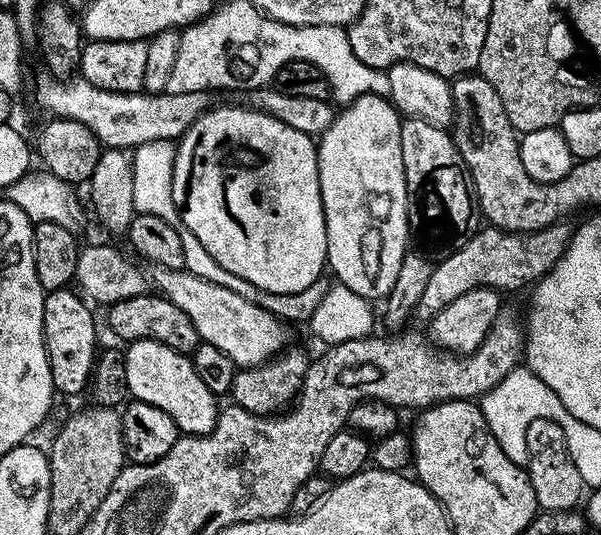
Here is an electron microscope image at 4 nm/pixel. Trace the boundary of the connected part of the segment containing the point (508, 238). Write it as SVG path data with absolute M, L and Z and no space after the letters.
M559 222L535 232L505 232L503 228L486 226L483 232L475 231L451 256L433 265L431 277L425 284L424 294L415 306L413 315L417 318L419 316L422 322L429 322L436 314L440 314L440 310L444 310L444 306L456 302L460 294L468 294L468 290L492 288L506 293L514 292L517 288L529 289L537 284L544 274L548 274L552 266L556 266L556 262L560 262L560 258L566 253L566 245L569 244L572 235L571 229L566 229L566 226L565 223Z

